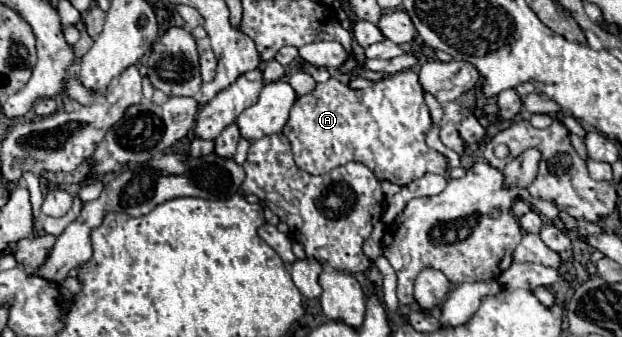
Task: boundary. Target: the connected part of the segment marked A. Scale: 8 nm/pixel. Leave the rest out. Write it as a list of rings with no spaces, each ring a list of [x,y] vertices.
[[[406,70],[386,76],[384,80],[378,80],[364,90],[350,90],[344,82],[336,78],[330,78],[324,84],[316,84],[312,92],[296,98],[282,134],[290,140],[298,168],[310,174],[326,174],[336,166],[356,160],[368,166],[380,182],[388,180],[392,184],[406,186],[408,182],[422,178],[424,174],[446,176],[448,170],[446,156],[426,146],[426,132],[430,130],[430,126],[432,126],[430,110],[424,100],[424,90],[418,82],[418,74],[414,70]]]

